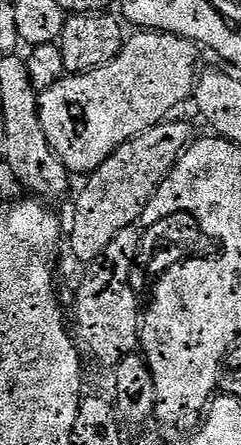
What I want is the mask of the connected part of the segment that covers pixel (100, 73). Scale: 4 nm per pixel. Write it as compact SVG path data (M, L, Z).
M135 31L135 36L123 46L118 52L118 57L115 60L110 60L103 63L101 66L93 68L90 72L80 72L77 74L67 75L56 81L53 88L43 91L38 97L38 106L36 109L36 118L40 127L40 131L50 141L50 148L53 149L54 155L60 158L60 162L66 167L67 173L83 172L89 174L102 165L120 146L124 146L129 140L134 140L140 133L146 132L149 128L155 128L156 125L163 123L167 119L166 116L173 110L177 104L182 104L191 97L191 92L196 81L196 73L194 74L194 67L198 64L199 49L188 40L182 37L170 36L168 33L156 31Z

